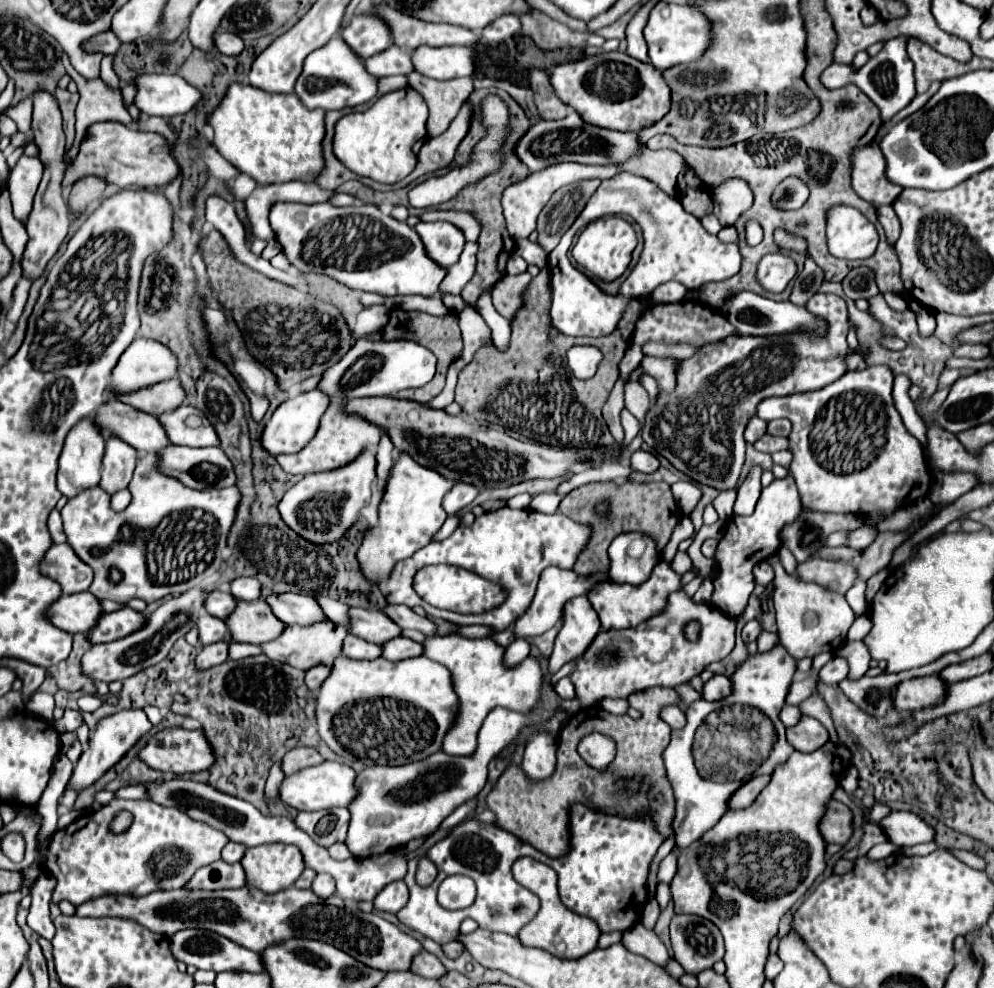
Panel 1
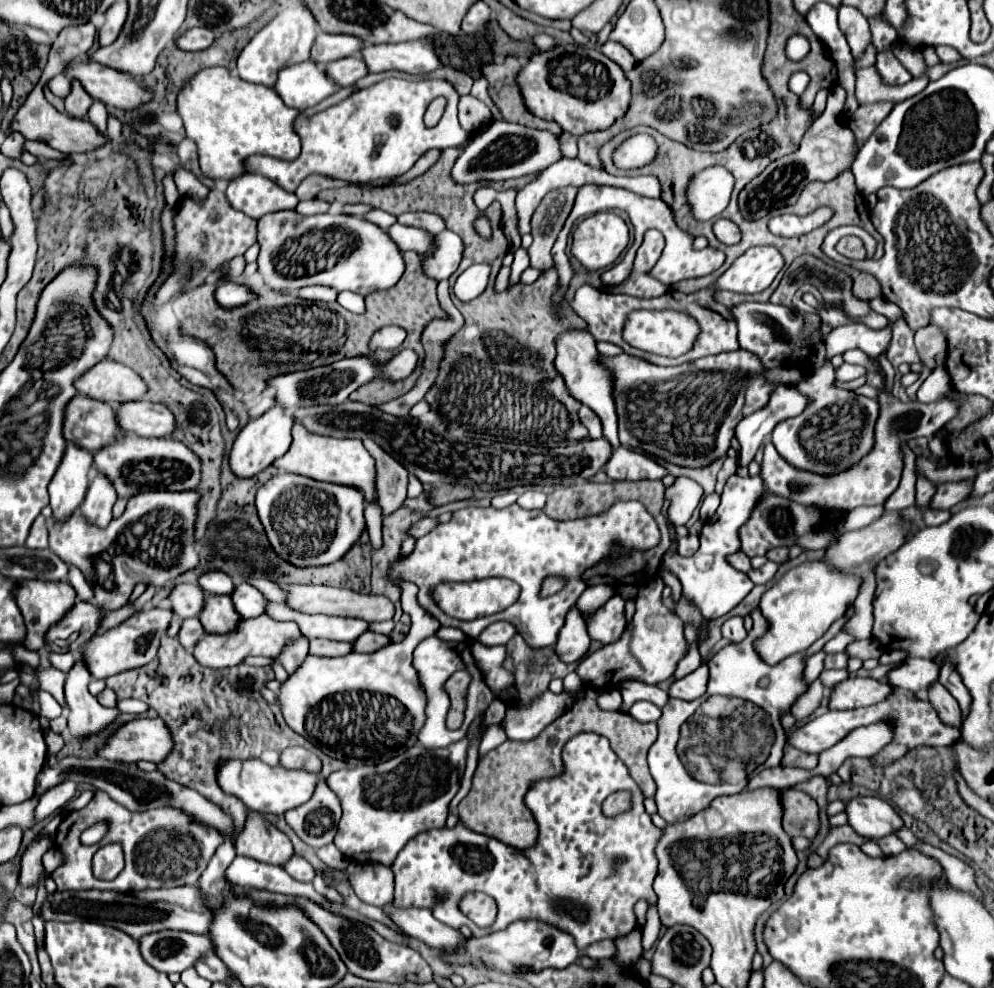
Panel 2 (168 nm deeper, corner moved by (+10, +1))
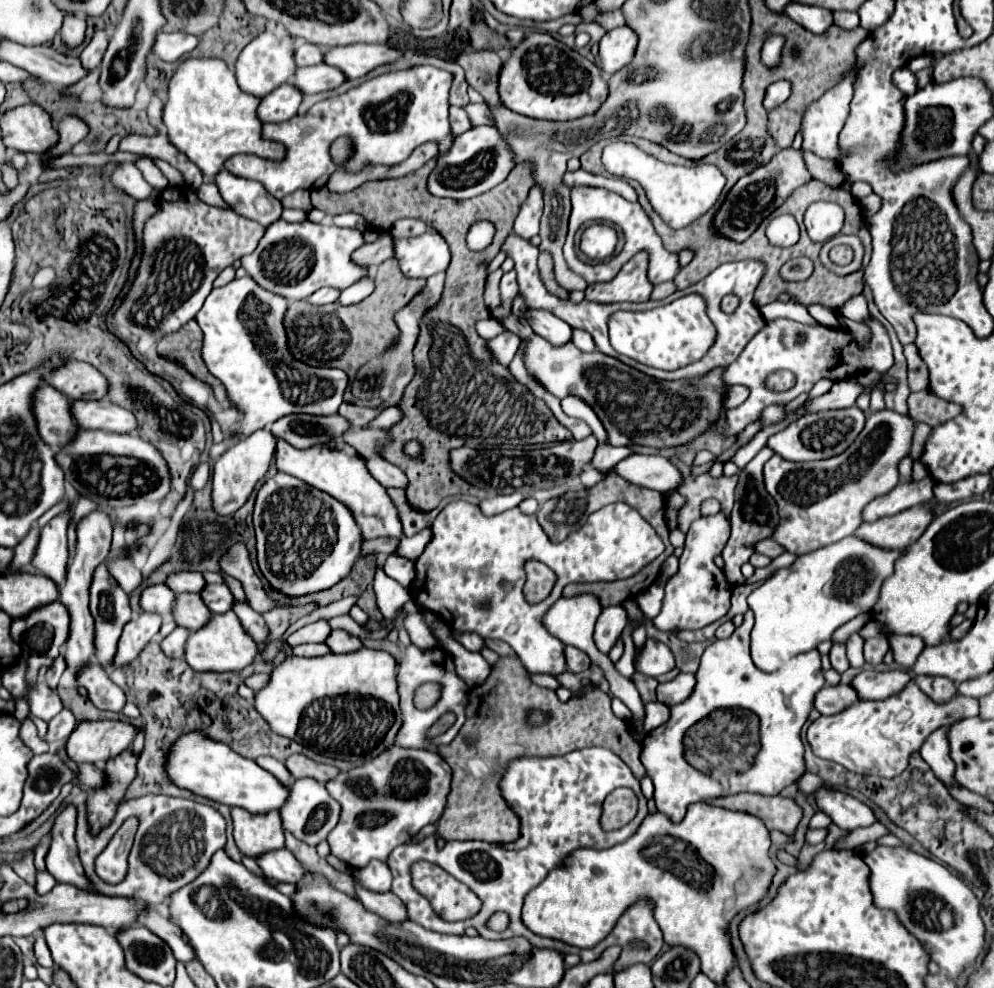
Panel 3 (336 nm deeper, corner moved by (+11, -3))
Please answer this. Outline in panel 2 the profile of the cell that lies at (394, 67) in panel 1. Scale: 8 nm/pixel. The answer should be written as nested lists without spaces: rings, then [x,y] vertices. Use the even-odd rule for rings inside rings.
[[[349,56],[325,64],[325,74],[333,80],[333,84],[345,88],[363,78],[367,74],[367,66],[359,56]]]

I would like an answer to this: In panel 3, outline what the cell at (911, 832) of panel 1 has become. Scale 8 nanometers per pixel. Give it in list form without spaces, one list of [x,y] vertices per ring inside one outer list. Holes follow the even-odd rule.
[[[820,788],[816,794],[816,802],[820,810],[824,810],[832,818],[832,822],[846,832],[852,832],[856,828],[866,828],[876,822],[874,810],[848,794]]]

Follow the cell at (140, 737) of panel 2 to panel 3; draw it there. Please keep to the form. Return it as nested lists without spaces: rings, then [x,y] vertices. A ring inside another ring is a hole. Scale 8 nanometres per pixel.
[[[98,720],[98,722],[80,722],[66,742],[68,756],[82,764],[106,764],[120,752],[132,746],[134,736],[140,728],[116,722],[116,720]]]

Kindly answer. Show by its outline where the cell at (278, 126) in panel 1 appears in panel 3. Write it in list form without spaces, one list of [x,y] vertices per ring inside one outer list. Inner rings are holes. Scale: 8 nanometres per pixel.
[[[184,60],[170,80],[168,100],[164,106],[164,126],[170,136],[170,142],[202,170],[204,178],[214,180],[224,162],[234,154],[254,154],[266,160],[286,158],[286,146],[262,138],[262,120],[258,118],[260,102],[262,98],[246,94],[238,88],[234,72],[222,60]]]

